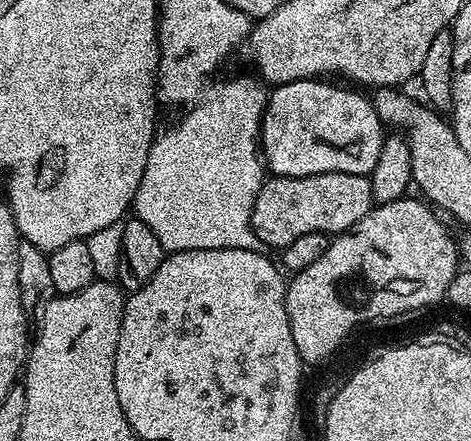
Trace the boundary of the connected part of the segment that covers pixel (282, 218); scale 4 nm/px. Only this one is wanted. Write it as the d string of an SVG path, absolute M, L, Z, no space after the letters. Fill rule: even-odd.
M322 173L308 177L276 177L264 180L257 191L257 199L251 212L251 226L257 235L260 246L272 245L282 251L301 235L313 232L338 235L354 227L373 207L371 199L371 178L362 173Z

